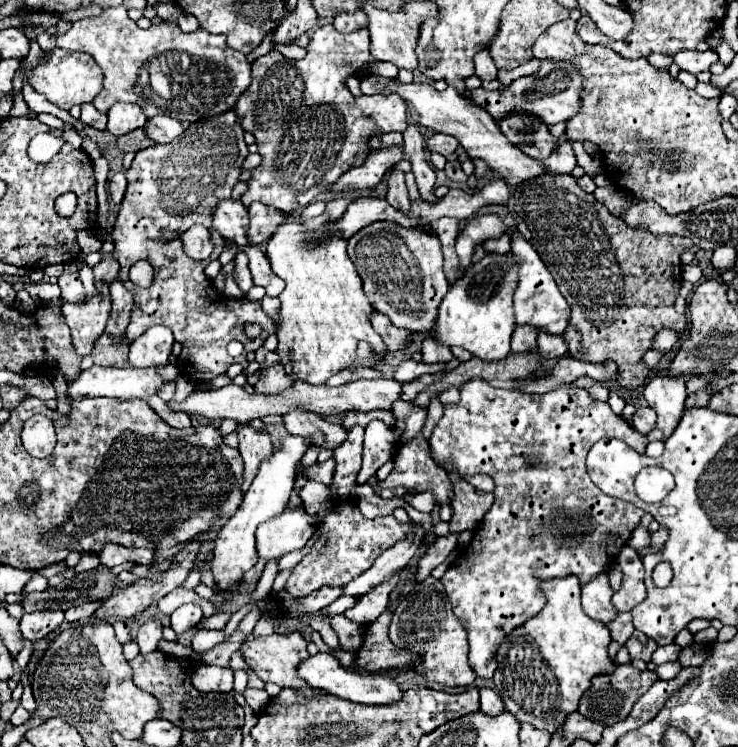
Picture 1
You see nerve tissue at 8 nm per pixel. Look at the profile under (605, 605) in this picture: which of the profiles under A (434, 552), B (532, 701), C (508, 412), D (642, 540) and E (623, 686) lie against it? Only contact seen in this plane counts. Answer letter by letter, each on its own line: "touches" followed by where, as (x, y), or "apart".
A: apart
B: touches (586, 613)
C: touches (595, 578)
D: apart
E: apart

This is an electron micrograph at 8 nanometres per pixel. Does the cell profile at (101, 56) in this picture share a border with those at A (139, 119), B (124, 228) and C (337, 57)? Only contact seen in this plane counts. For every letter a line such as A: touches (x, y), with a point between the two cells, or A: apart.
A: touches (129, 102)
B: touches (210, 117)
C: touches (247, 88)

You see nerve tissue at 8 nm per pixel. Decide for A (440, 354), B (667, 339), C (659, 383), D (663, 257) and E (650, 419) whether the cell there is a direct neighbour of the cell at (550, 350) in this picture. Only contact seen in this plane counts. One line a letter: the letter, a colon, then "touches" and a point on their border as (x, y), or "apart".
A: apart
B: apart
C: apart
D: touches (566, 344)
E: apart

